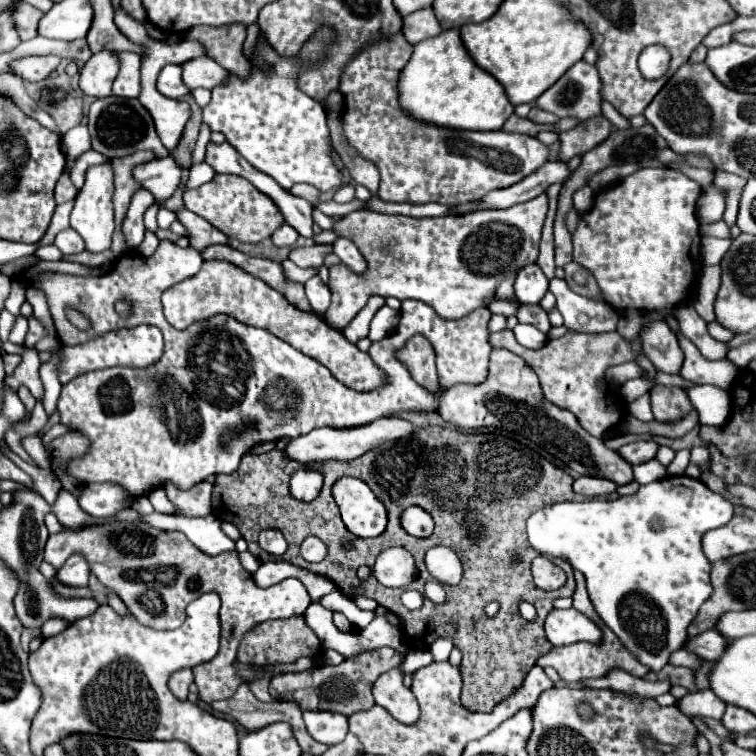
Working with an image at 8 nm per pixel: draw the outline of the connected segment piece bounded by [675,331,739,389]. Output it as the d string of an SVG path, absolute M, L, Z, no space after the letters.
M679 331L675 333L679 347L685 353L685 361L681 367L681 377L691 383L711 383L721 389L729 389L731 381L735 381L739 369L731 361L709 361L705 359L699 349Z

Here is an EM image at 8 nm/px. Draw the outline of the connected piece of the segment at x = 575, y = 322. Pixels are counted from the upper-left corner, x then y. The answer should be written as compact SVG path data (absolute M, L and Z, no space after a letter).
M553 277L549 291L557 297L557 309L561 311L565 325L577 333L605 333L617 325L617 311L601 301L587 299L569 289L565 279Z

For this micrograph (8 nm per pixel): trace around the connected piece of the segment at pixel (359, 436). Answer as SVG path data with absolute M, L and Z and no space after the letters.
M385 417L381 421L373 421L373 425L363 425L361 429L315 429L307 435L301 435L297 439L289 439L287 447L283 449L285 457L289 461L297 461L301 465L311 465L311 463L323 463L323 461L353 461L357 457L361 457L363 453L379 447L385 441L393 441L393 439L401 439L401 437L409 437L411 433L415 433L417 427L409 421L403 421L399 417Z

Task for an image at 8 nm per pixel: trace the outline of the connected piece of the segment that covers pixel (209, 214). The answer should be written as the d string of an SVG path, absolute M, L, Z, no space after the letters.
M217 173L209 183L185 191L183 195L185 207L203 219L207 219L211 225L215 225L221 233L227 237L239 239L243 243L261 243L273 235L275 229L279 229L285 223L283 213L273 205L273 199L267 197L265 193L257 191L253 183L249 183L243 177L237 175L225 175Z

